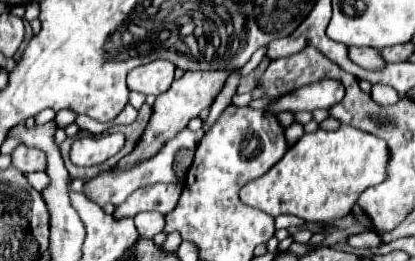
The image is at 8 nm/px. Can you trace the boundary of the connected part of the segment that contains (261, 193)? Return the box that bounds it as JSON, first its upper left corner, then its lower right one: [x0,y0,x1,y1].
[240,124,388,222]

